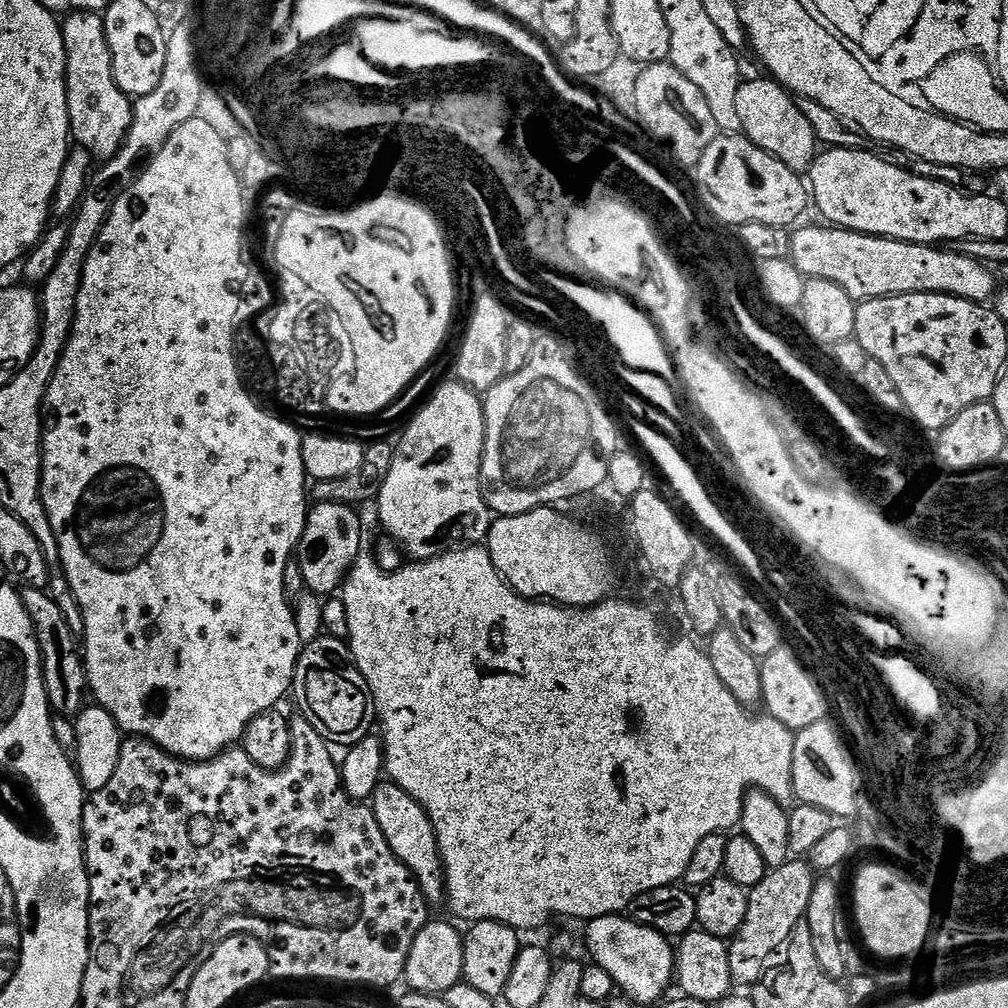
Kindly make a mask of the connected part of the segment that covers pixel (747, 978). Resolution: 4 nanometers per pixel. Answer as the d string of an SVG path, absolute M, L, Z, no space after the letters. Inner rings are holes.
M790 858L782 866L771 869L748 892L746 918L742 918L742 926L731 937L728 944L730 958L730 974L733 985L761 983L768 959L776 951L783 949L788 943L794 926L798 926L807 917L810 894L814 892L818 876L811 863L800 858ZM765 967L765 968L764 968ZM761 975L761 976L760 976Z

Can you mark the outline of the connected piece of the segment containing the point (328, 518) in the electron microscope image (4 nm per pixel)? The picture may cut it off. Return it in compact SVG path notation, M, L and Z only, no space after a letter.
M316 504L309 511L308 521L298 545L298 559L305 589L315 592L321 598L327 598L332 591L339 589L344 583L344 577L352 569L357 558L362 555L360 548L360 520L356 517L357 509L346 504Z

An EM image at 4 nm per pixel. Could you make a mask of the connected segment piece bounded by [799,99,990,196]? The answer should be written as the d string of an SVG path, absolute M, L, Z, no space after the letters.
M801 99L799 105L802 114L806 117L806 122L810 122L817 141L825 149L841 148L842 150L854 150L855 152L875 152L878 158L882 158L882 162L890 162L890 166L898 166L898 170L907 170L910 174L914 174L918 178L930 178L934 182L950 184L952 188L956 188L960 192L965 192L970 196L982 196L989 191L990 180L987 180L984 177L987 175L984 175L977 169L942 166L938 162L926 162L926 158L918 158L906 150L898 150L889 144L877 144L857 124L850 122L846 118L842 118L838 114L834 114L834 110L826 110L826 106L822 106L818 102Z

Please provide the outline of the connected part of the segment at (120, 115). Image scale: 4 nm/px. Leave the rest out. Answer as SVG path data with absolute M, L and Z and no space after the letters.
M73 12L62 20L66 50L66 86L68 87L68 127L79 147L91 154L93 161L114 158L124 145L132 125L133 101L125 94L106 42L104 17L99 12Z

